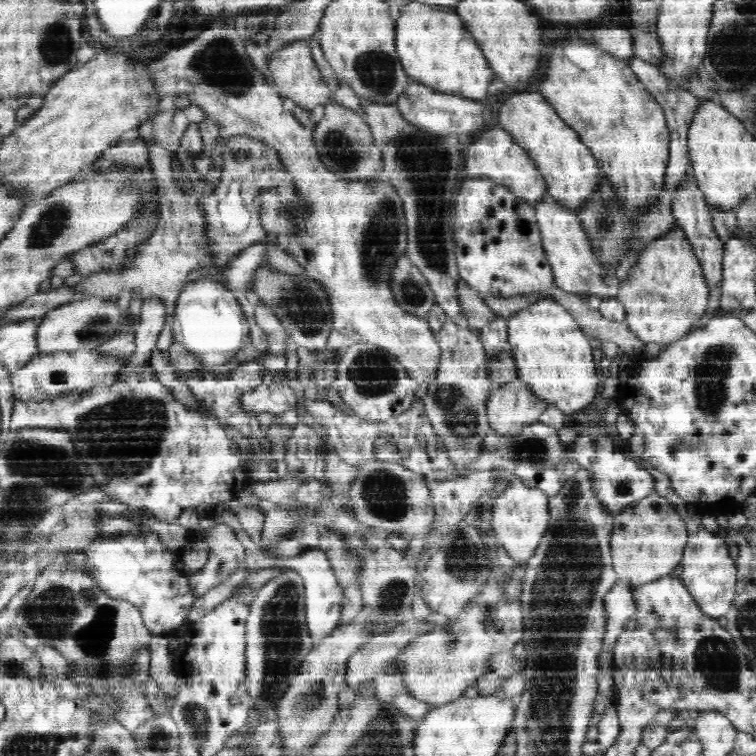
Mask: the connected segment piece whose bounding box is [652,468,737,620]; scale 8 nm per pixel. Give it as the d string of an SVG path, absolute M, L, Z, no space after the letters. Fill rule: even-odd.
M654 468L652 474L656 474L655 493L658 492L659 496L666 498L673 505L676 513L680 514L686 522L687 546L681 560L681 581L700 607L700 610L708 617L718 620L726 616L728 610L731 609L737 585L737 568L730 556L728 542L723 535L704 528L701 522L702 516L698 516L698 514L702 514L702 509L678 497L666 474L662 474L656 468Z

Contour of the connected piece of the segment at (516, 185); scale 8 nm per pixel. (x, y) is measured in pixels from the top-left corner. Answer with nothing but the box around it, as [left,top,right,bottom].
[463,128,549,207]

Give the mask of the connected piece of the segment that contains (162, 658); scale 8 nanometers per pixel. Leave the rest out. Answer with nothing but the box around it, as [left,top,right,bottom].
[149,634,178,697]

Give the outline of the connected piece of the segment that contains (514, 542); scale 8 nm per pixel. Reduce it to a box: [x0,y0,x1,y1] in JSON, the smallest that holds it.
[491,483,550,562]

